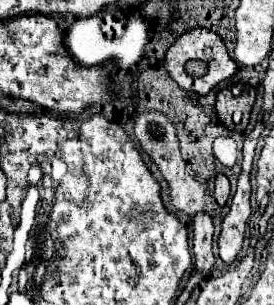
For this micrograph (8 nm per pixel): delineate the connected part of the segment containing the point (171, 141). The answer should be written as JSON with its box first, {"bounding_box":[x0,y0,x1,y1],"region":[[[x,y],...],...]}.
{"bounding_box":[134,111,204,217],"region":[[[144,111],[136,117],[136,123],[134,123],[134,135],[136,139],[140,141],[140,147],[150,155],[150,159],[160,167],[164,179],[168,181],[170,185],[170,203],[174,205],[176,211],[188,215],[188,217],[194,217],[198,211],[204,209],[204,187],[192,177],[186,173],[184,169],[184,159],[180,155],[180,147],[178,147],[178,137],[176,137],[176,129],[174,125],[166,119],[164,113],[160,111]]]}

